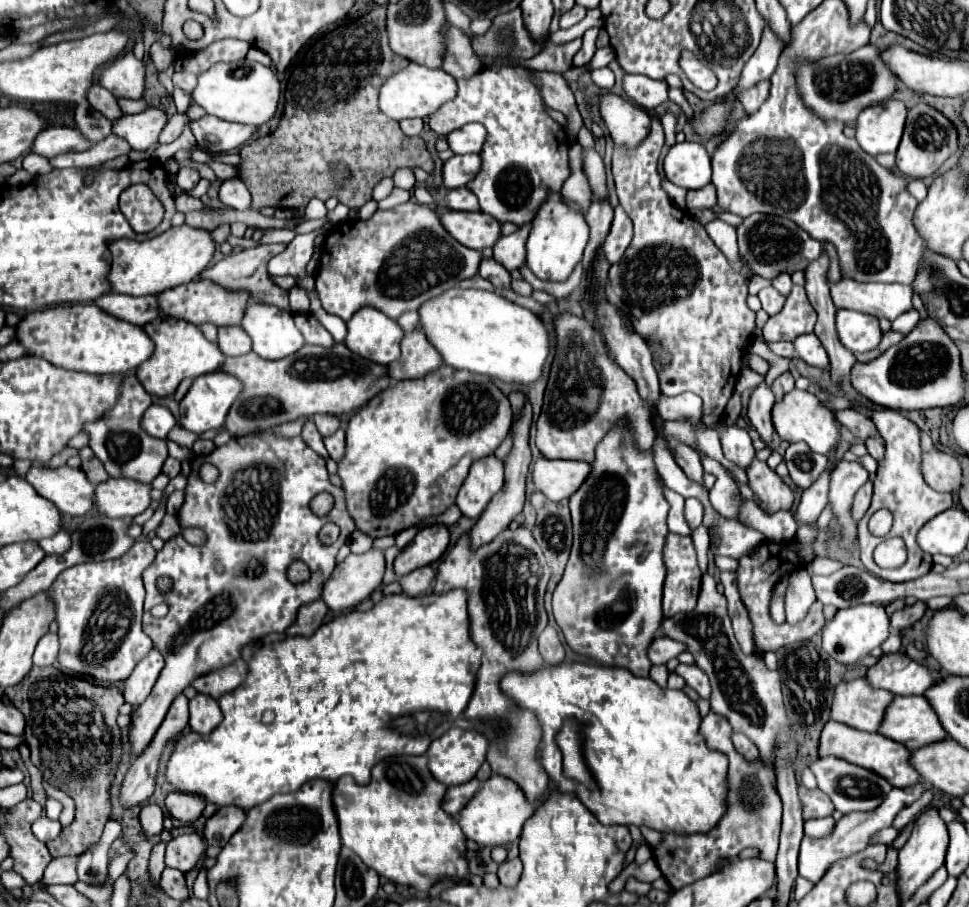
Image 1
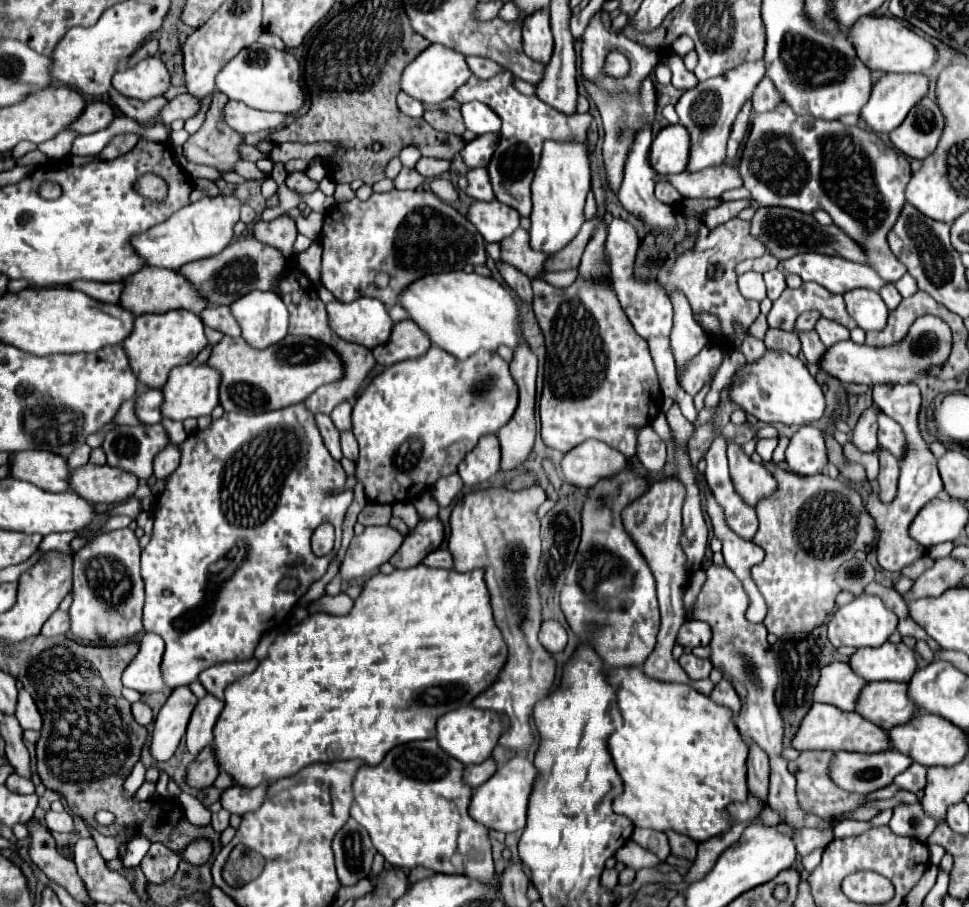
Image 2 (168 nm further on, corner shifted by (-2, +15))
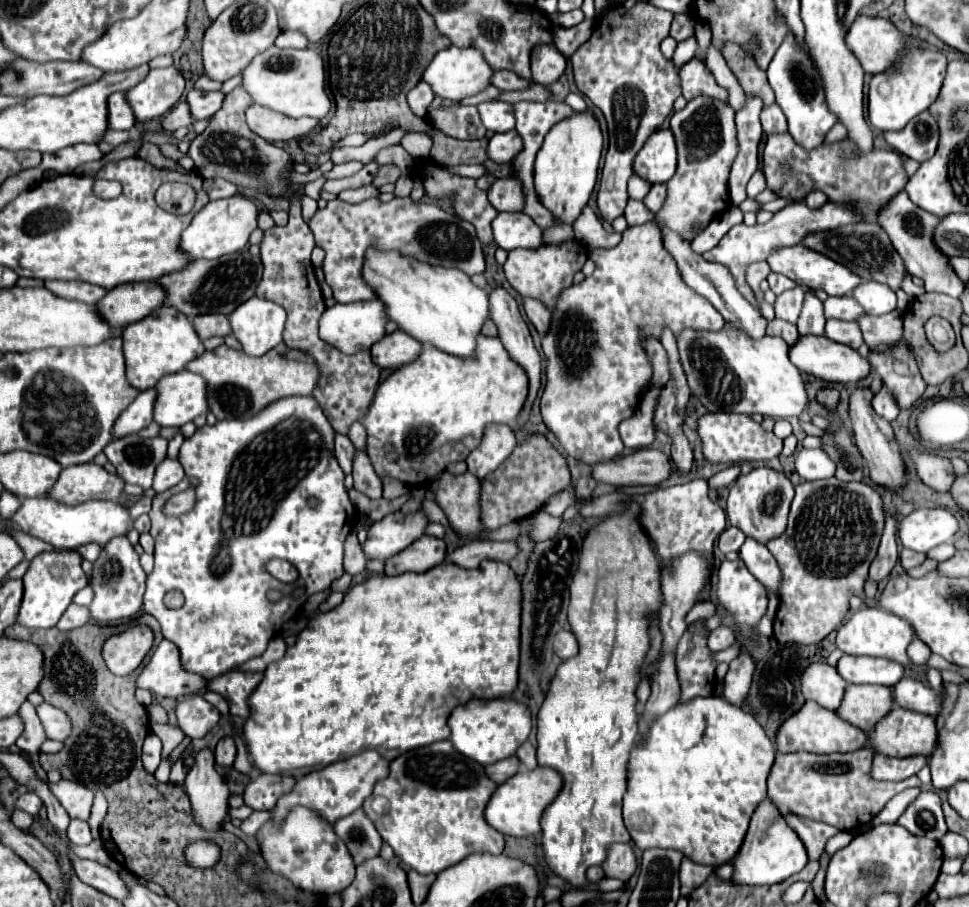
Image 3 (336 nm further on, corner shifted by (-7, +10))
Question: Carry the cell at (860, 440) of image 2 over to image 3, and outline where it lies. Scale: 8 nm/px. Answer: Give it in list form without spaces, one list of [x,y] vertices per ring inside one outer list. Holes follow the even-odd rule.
[[[884,388],[874,396],[872,406],[874,406],[874,410],[876,410],[882,418],[886,418],[888,422],[892,422],[892,420],[898,416],[898,412],[900,412],[894,394],[892,394],[890,390],[884,390]]]

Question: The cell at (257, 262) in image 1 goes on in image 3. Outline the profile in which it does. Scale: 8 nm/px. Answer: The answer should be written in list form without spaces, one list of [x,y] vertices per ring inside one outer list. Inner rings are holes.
[[[240,250],[216,260],[192,260],[184,270],[158,278],[158,284],[166,290],[166,304],[178,308],[188,318],[196,318],[200,314],[212,312],[230,314],[236,306],[254,296],[260,274],[260,256],[252,256],[248,250]]]

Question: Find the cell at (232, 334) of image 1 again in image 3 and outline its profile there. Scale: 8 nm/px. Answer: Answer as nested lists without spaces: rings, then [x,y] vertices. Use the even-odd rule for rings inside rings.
[[[202,314],[192,320],[196,334],[200,340],[212,338],[212,336],[228,336],[230,334],[230,324],[224,314]]]

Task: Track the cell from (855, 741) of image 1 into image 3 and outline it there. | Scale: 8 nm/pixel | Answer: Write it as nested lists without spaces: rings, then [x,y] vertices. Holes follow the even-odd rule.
[[[804,702],[800,710],[796,710],[790,718],[780,724],[776,732],[776,748],[780,752],[814,752],[814,754],[832,754],[832,752],[852,752],[868,746],[866,734],[860,728],[844,722],[834,710],[816,706],[816,702]]]

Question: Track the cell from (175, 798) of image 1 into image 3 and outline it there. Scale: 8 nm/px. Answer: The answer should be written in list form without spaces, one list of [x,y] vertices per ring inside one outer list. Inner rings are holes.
[[[224,736],[216,746],[216,762],[222,766],[232,766],[236,758],[236,744],[230,736]]]

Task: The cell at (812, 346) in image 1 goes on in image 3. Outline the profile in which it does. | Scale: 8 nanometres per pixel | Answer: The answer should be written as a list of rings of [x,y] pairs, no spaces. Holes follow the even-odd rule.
[[[828,320],[826,322],[826,336],[834,342],[846,344],[850,348],[862,346],[862,332],[858,322],[844,322],[844,320]]]

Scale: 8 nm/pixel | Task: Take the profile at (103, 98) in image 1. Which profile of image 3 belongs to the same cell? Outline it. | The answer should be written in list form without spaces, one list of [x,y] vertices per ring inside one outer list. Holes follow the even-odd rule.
[[[186,100],[178,102],[164,118],[162,118],[162,126],[164,130],[168,132],[174,132],[178,128],[192,128],[194,120],[192,120],[192,114],[190,114],[190,106]]]

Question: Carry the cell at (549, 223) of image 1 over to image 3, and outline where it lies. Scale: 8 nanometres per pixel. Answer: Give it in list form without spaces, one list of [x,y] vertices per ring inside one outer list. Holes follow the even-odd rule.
[[[574,112],[570,118],[556,122],[544,136],[534,162],[534,188],[540,202],[564,224],[572,224],[584,204],[588,204],[598,178],[602,144],[600,124],[588,112]]]

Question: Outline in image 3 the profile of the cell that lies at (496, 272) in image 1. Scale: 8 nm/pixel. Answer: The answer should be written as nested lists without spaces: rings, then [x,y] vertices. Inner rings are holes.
[[[524,298],[524,310],[526,310],[526,316],[528,320],[536,326],[538,334],[544,338],[550,330],[550,320],[552,320],[552,312],[542,304],[542,302],[536,302],[536,300],[528,300]]]

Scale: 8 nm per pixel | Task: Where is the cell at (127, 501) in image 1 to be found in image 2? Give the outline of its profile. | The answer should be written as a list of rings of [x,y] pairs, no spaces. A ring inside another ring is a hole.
[[[83,465],[73,469],[75,473],[75,493],[91,503],[121,503],[135,495],[139,479],[133,473],[109,465]]]

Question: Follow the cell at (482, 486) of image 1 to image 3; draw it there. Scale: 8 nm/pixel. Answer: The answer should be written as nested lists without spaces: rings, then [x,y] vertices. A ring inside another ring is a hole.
[[[490,424],[484,428],[484,438],[472,454],[468,454],[466,464],[468,472],[472,472],[476,478],[484,478],[492,470],[496,470],[514,450],[516,436],[510,426]]]

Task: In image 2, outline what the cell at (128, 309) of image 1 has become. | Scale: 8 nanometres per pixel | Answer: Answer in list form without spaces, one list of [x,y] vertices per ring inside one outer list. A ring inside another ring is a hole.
[[[73,281],[71,283],[73,289],[79,289],[83,293],[87,293],[89,297],[95,297],[97,301],[103,301],[103,303],[113,303],[117,305],[119,299],[121,299],[121,293],[123,293],[123,287],[125,283],[119,281],[119,283],[97,283],[97,281]]]

